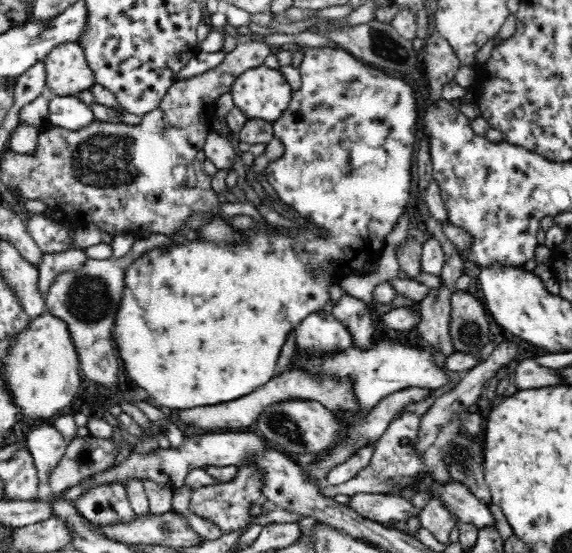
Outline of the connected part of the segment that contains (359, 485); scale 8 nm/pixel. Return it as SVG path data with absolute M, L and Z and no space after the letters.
M405 411L397 419L391 421L383 434L374 442L372 446L373 452L366 468L359 471L359 474L353 478L338 484L337 486L328 485L326 482L318 486L318 492L323 498L335 498L339 494L343 496L351 496L358 492L367 493L385 493L389 491L407 492L409 487L416 483L416 476L421 471L426 471L423 468L423 456L418 456L414 452L413 443L415 442L420 415L411 411Z

